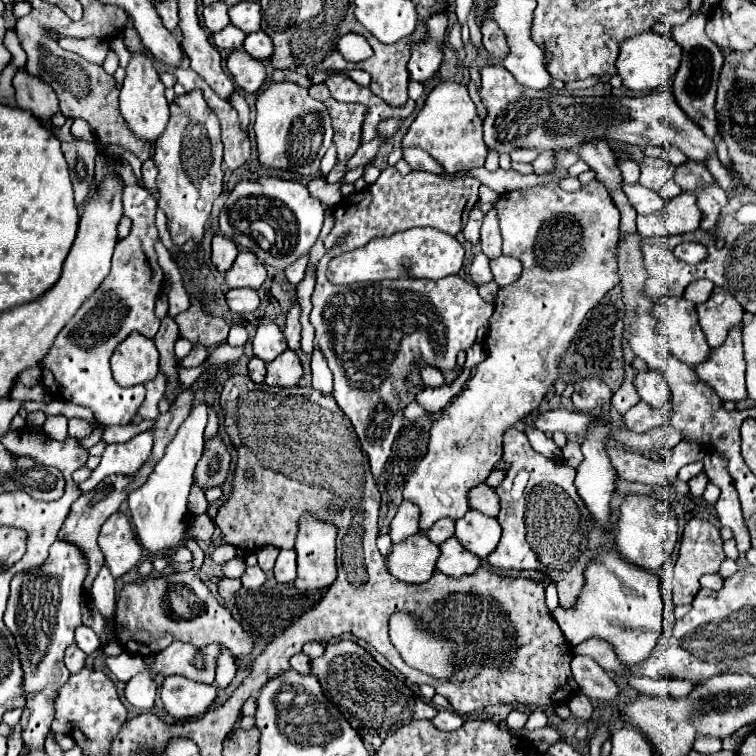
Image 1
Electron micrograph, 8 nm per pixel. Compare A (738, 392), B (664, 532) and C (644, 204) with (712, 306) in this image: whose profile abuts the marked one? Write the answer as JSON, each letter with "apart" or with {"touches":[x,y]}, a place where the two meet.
{"A":{"touches":[727,335]},"B":"apart","C":"apart"}

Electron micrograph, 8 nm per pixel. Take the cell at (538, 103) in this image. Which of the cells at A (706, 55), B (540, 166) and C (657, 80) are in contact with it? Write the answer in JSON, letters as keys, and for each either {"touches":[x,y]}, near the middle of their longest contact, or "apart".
{"A":{"touches":[689,117]},"B":{"touches":[547,150]},"C":{"touches":[659,88]}}

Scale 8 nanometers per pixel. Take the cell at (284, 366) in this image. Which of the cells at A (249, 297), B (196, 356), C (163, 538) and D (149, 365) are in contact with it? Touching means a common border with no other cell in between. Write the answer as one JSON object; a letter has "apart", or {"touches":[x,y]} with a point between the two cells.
{"A":"apart","B":"apart","C":"apart","D":"apart"}

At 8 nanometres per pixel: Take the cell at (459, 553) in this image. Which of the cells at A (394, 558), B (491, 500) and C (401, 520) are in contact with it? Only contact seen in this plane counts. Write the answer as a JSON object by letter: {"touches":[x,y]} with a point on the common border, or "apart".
{"A":{"touches":[438,558]},"B":"apart","C":"apart"}

